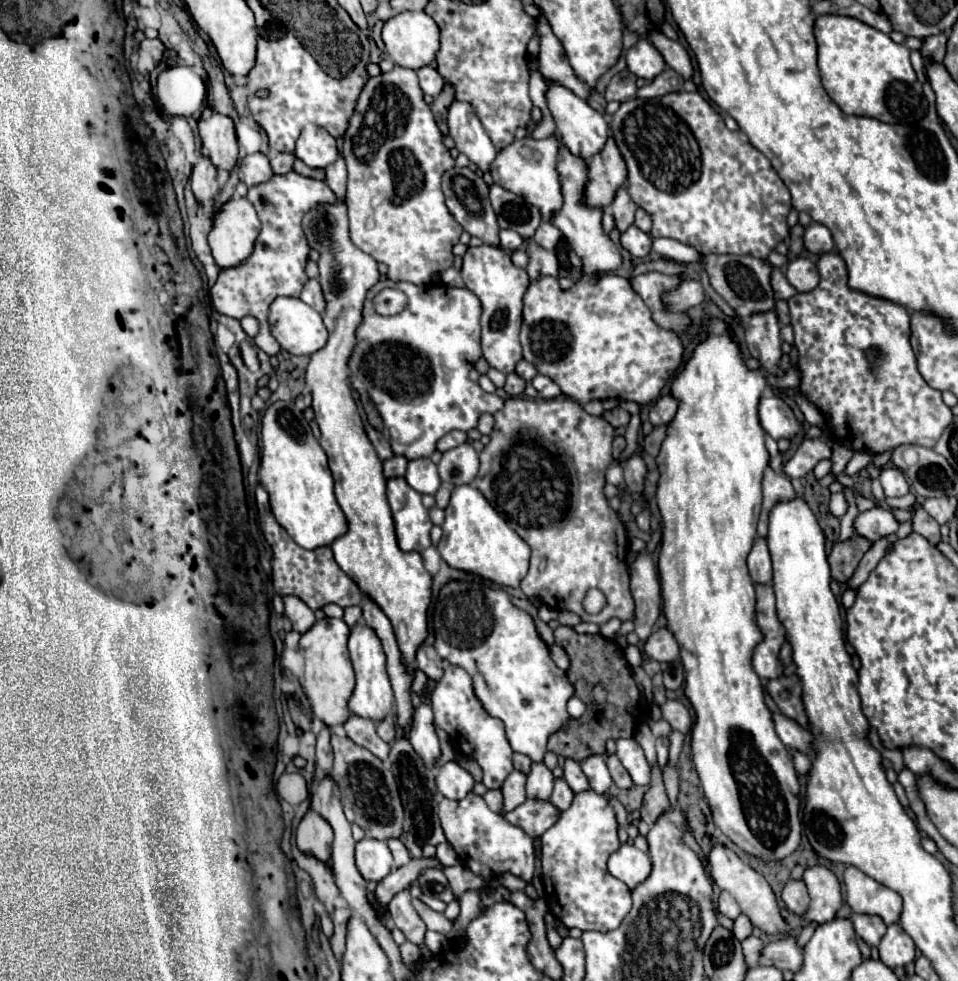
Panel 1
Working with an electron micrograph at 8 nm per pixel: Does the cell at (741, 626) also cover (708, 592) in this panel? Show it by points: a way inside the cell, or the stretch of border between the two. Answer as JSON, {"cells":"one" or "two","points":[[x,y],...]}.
{"cells":"one","points":[[722,607]]}

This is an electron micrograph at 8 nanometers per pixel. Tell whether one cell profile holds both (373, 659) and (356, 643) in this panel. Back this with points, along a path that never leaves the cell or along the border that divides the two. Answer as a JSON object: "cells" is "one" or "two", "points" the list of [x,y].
{"cells":"one","points":[[370,660],[362,639]]}

